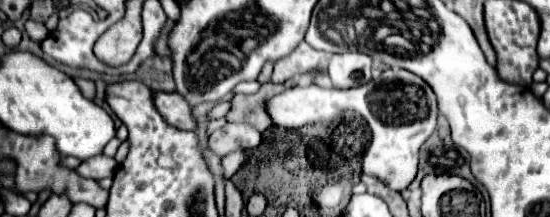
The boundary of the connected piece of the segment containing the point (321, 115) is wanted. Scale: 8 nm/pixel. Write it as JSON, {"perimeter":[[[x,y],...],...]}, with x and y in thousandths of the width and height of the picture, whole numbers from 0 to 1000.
{"perimeter":[[[707,313],[689,369],[660,396],[613,415],[580,396],[536,396],[485,470],[485,516],[500,581],[547,590],[576,562],[602,562],[624,516],[649,516],[675,590],[675,664],[658,728],[658,793],[685,811],[715,876],[740,866],[762,756],[762,691],[769,654],[795,599],[795,452],[776,378],[758,341],[729,313]]]}

